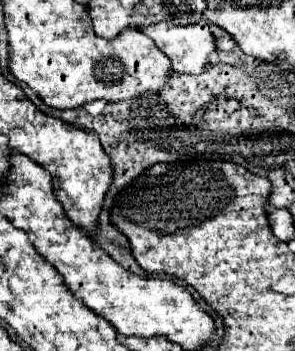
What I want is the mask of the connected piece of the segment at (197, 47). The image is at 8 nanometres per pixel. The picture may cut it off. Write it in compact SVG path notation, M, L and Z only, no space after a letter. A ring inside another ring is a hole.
M207 20L189 26L155 24L143 32L167 58L171 58L173 70L179 74L201 74L209 64L211 54L217 50Z

